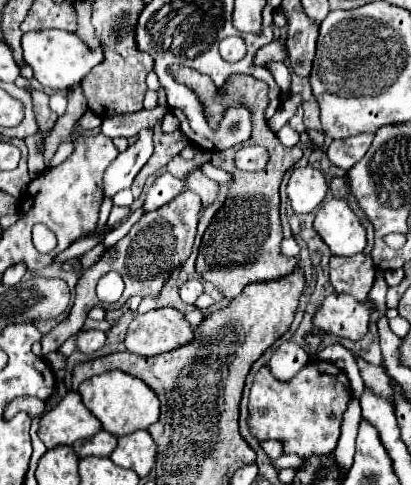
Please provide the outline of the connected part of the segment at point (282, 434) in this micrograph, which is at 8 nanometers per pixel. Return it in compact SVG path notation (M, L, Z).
M310 360L292 380L280 382L272 376L268 366L262 366L250 388L248 400L248 428L258 440L278 440L284 454L310 456L330 454L340 436L342 414L352 398L350 382L334 362Z

